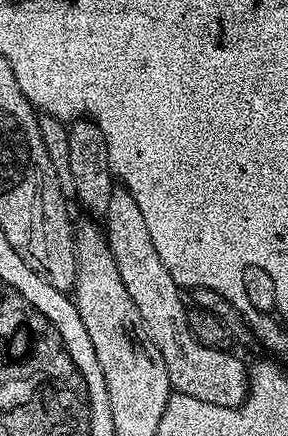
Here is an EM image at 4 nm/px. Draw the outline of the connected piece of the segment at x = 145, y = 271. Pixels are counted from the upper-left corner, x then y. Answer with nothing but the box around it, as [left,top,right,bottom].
[105,221,248,407]

